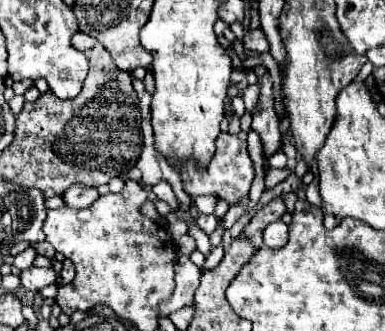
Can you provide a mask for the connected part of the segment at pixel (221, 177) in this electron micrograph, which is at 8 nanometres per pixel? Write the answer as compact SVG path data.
M238 132L238 134L220 134L216 138L216 154L210 160L210 166L206 166L206 170L198 170L198 166L194 166L194 162L186 162L186 166L182 166L180 178L184 184L184 192L190 194L192 198L196 196L216 196L218 200L228 202L228 206L240 204L242 198L248 196L250 184L254 180L254 162L246 150L246 132Z

